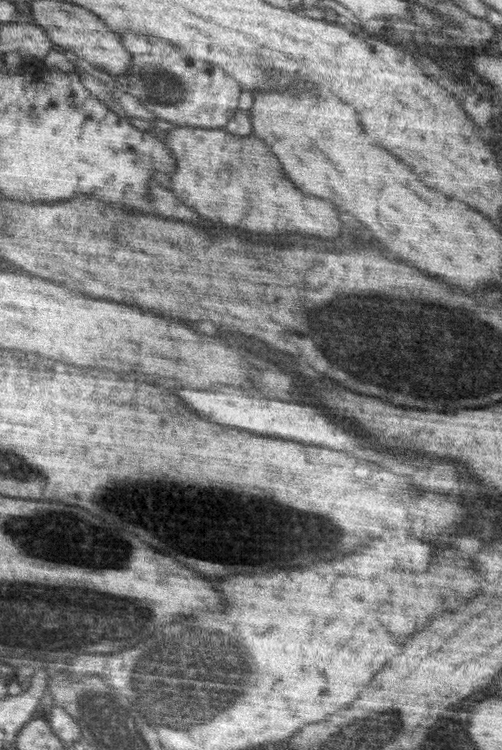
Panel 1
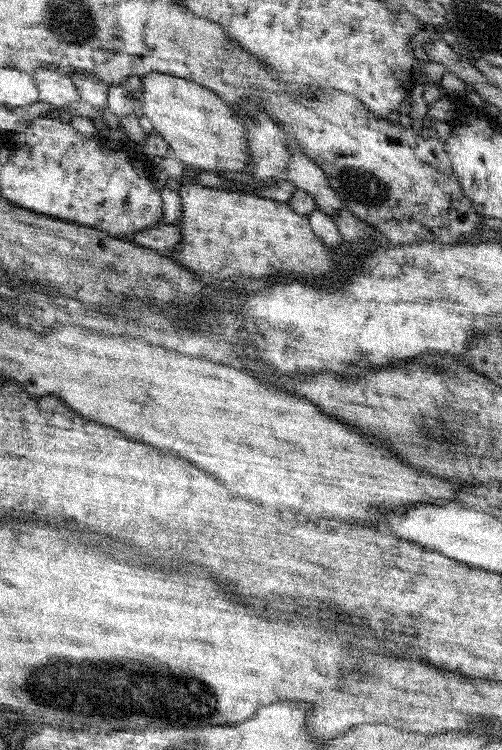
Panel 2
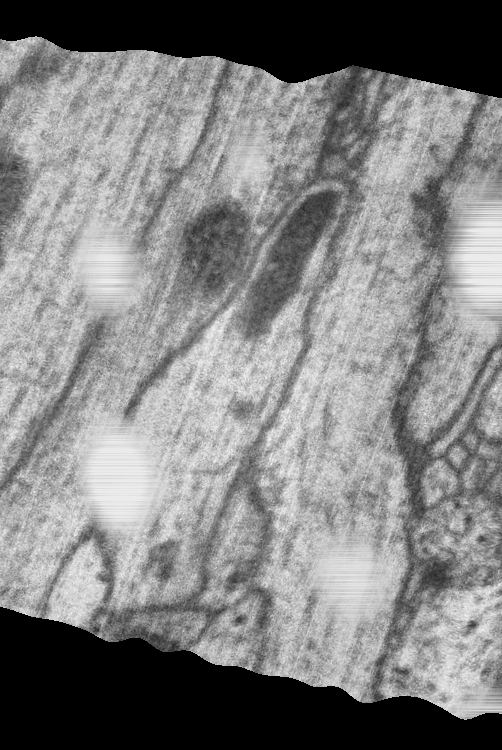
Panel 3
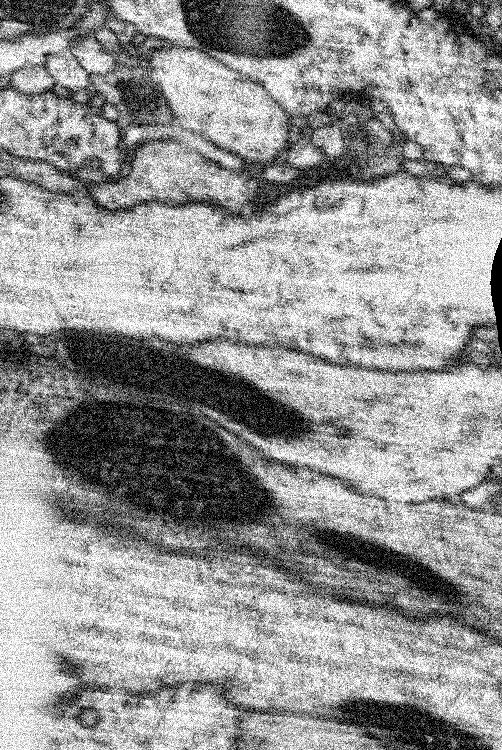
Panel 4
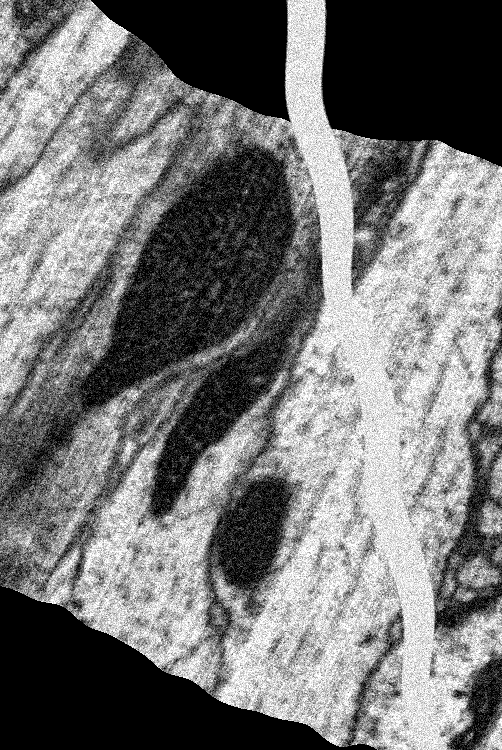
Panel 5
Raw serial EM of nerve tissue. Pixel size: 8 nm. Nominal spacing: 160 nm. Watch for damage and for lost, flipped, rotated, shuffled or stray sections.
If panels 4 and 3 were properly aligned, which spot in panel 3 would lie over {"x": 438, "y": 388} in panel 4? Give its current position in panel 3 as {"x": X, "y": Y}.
{"x": 197, "y": 555}

